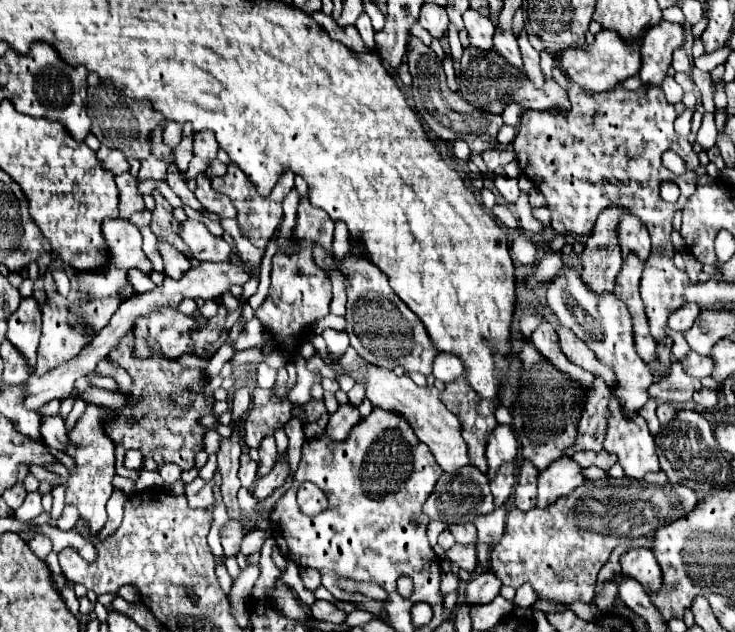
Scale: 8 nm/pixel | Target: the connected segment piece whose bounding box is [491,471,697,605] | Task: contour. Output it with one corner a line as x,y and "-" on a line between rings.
663,471
649,473
643,479
597,479
585,481
573,493
559,497
553,505
539,509
533,507
529,511
511,509
505,521
503,539
493,545
491,549
491,569
501,579
503,585
521,587
523,583
531,583
539,595
539,599
549,599
555,603
575,603
585,601
591,603
597,585
597,573
607,563
615,545
623,543
625,539
635,539
645,533
653,533
659,525
673,523
675,519
683,517
697,505
697,495
693,489
687,489
679,483
669,483

